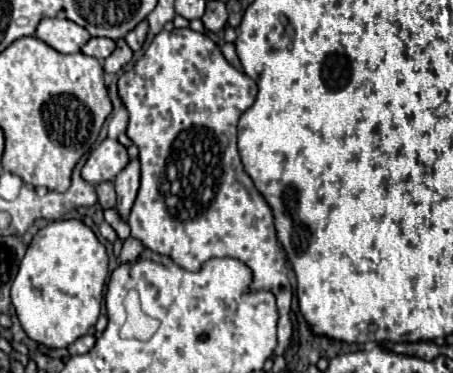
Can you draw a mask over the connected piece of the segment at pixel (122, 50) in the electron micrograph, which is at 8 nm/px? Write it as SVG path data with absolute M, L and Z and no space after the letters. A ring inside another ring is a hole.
M117 40L115 52L113 52L113 54L105 60L105 64L103 64L105 72L107 72L107 74L119 72L119 70L131 60L131 56L133 56L133 52L131 52L131 48L127 46L127 42L125 42L125 40Z

